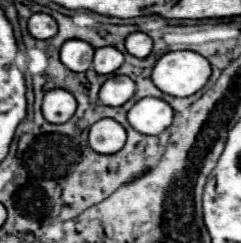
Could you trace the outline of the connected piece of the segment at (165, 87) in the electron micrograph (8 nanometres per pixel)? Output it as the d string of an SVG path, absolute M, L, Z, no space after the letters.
M168 51L156 61L152 83L166 95L188 97L206 85L210 73L210 63L202 55L194 51Z

